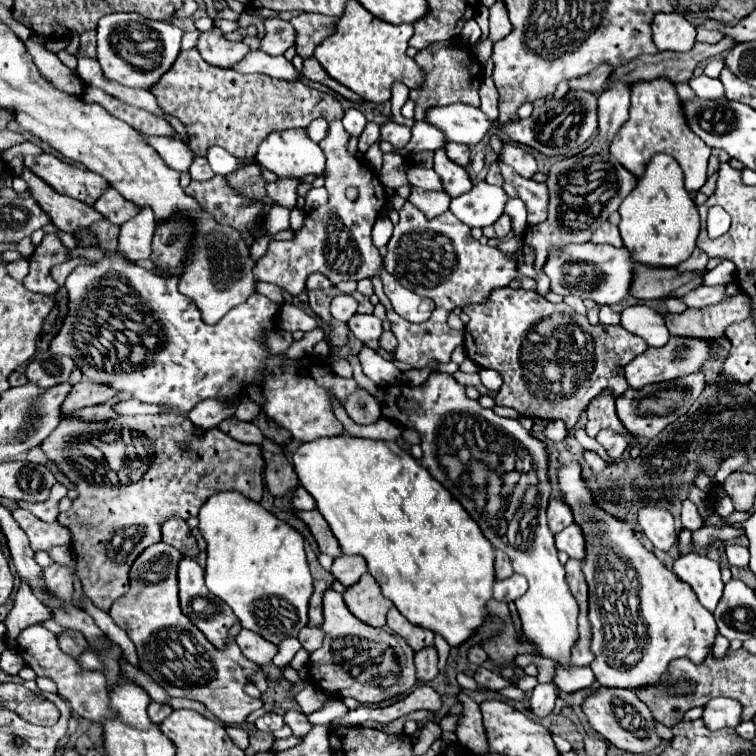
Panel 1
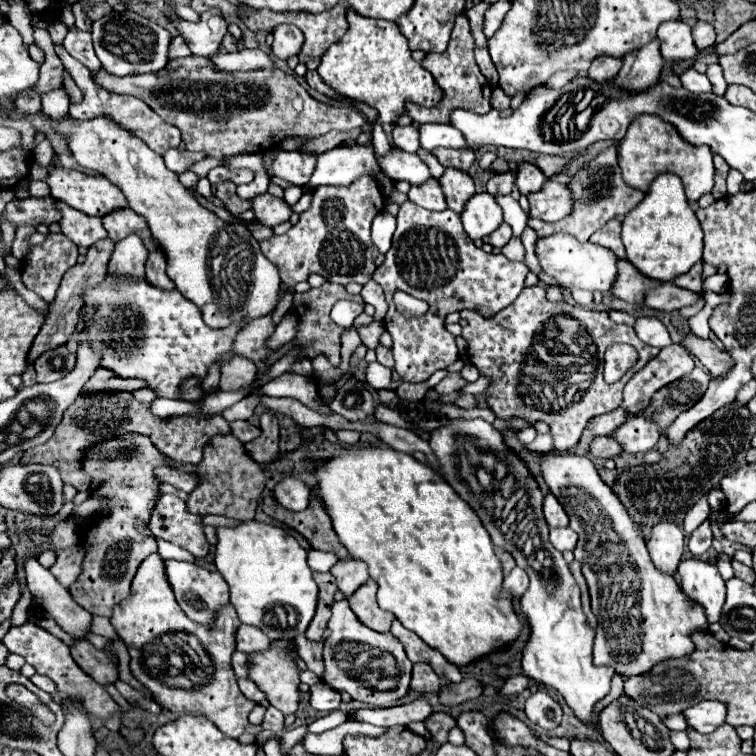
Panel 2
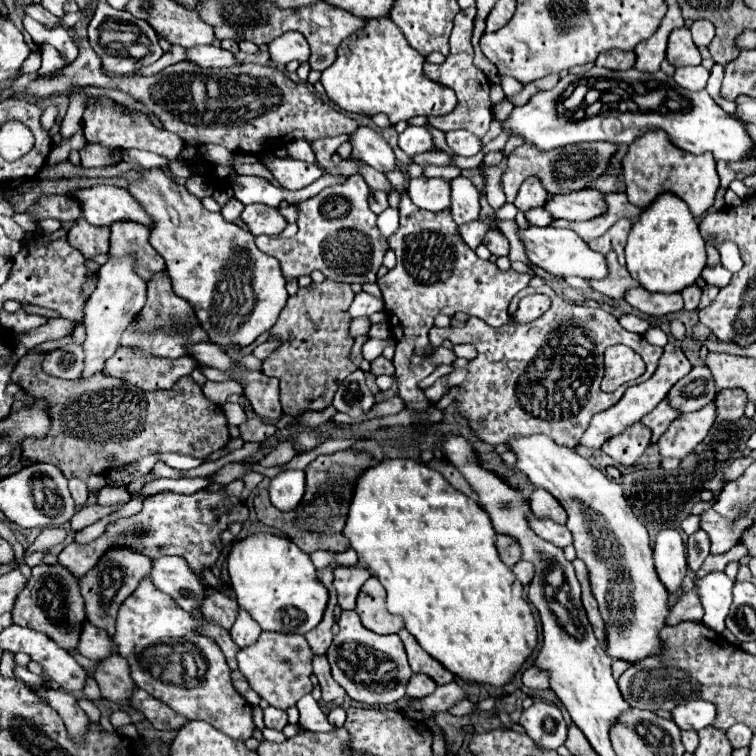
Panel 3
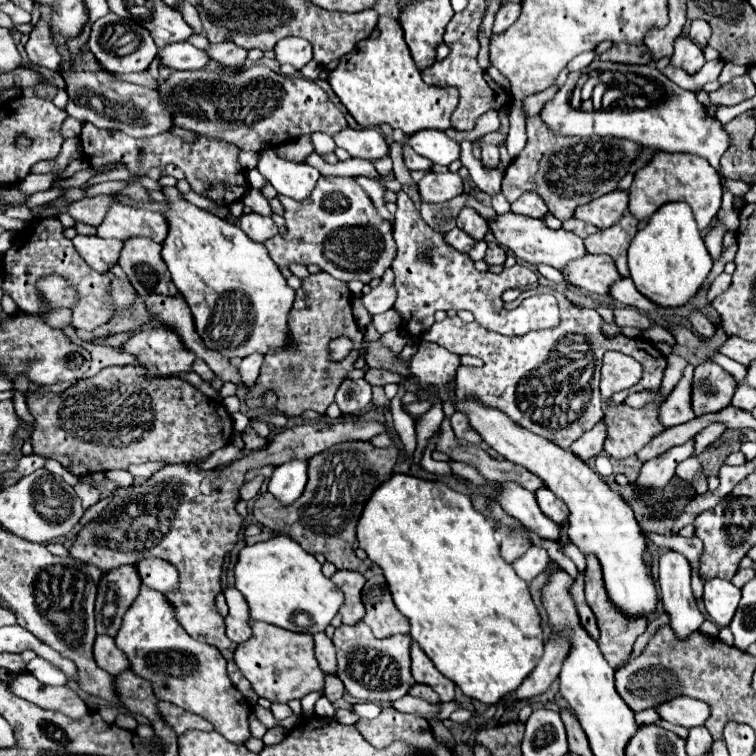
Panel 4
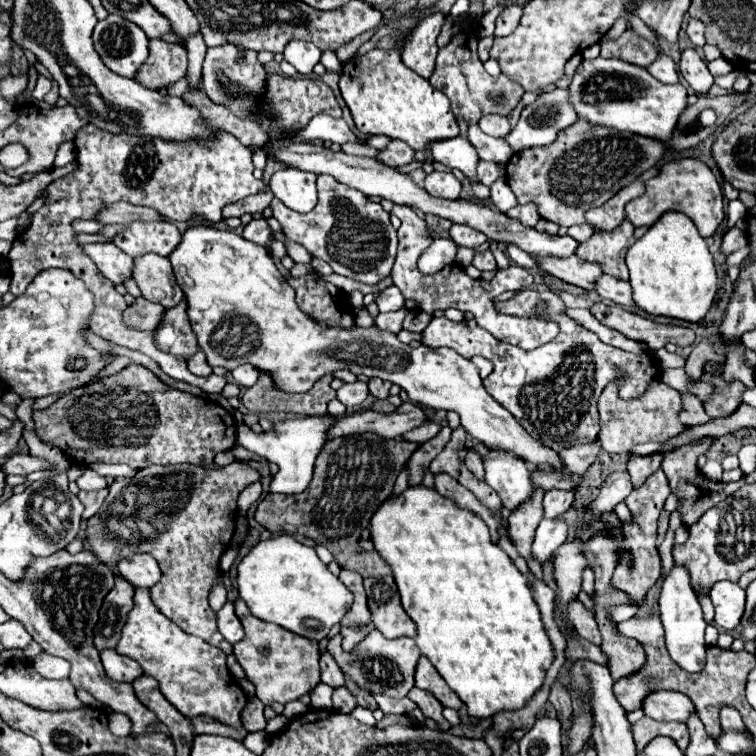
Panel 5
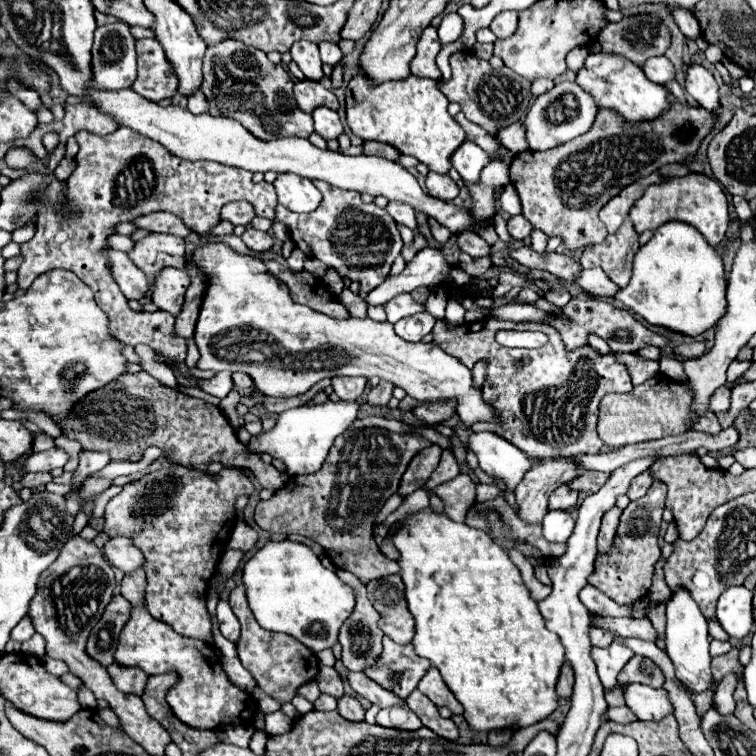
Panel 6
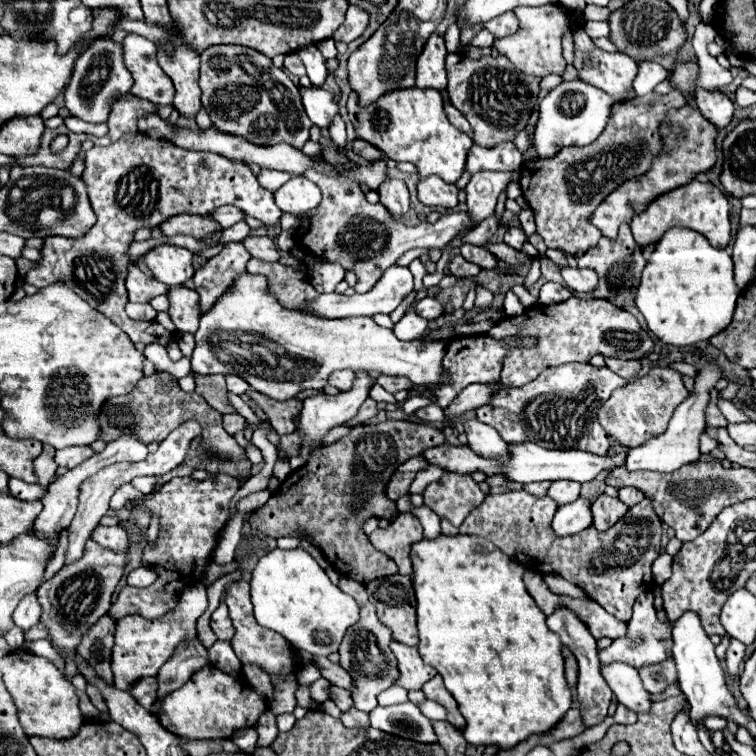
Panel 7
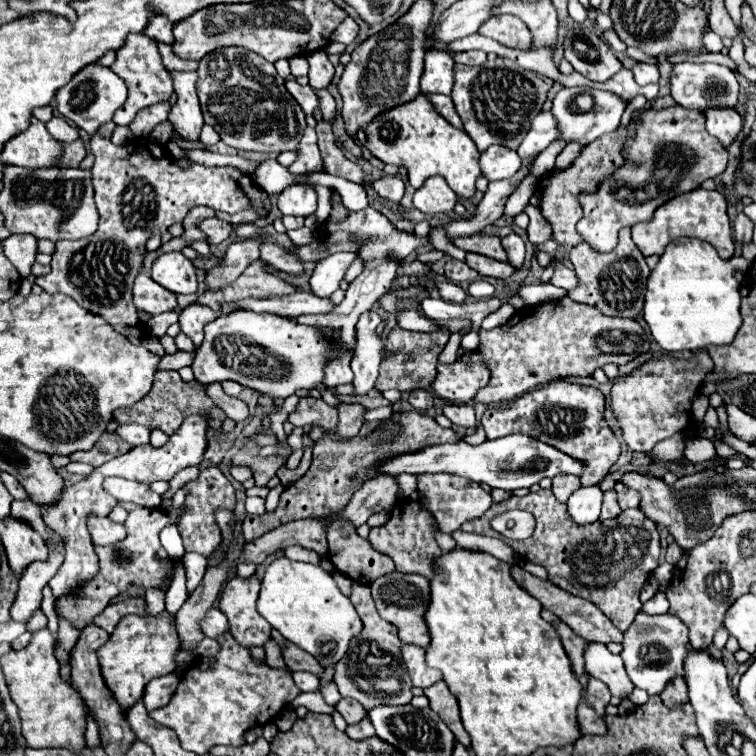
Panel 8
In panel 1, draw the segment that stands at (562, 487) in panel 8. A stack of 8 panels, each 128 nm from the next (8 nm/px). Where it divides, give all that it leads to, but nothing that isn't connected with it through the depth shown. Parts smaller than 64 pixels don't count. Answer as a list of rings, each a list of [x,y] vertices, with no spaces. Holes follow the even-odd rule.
[[[550,500],[548,504],[548,524],[552,534],[558,534],[560,530],[564,530],[566,526],[570,526],[574,522],[572,512],[568,510],[568,506],[562,500]]]

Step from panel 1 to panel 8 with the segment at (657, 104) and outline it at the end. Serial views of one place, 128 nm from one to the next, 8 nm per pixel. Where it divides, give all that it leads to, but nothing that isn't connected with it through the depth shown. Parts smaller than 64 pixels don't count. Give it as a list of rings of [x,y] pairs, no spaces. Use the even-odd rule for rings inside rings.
[[[694,190],[682,196],[676,196],[676,200],[670,200],[666,204],[662,204],[662,208],[656,210],[654,218],[648,224],[636,224],[632,226],[632,240],[638,246],[638,250],[644,256],[660,256],[664,252],[664,248],[676,240],[676,238],[698,238],[704,240],[708,244],[712,244],[720,258],[730,260],[734,256],[734,240],[732,240],[732,228],[730,228],[730,220],[726,214],[726,200],[720,192],[710,192],[710,190]],[[690,196],[692,196],[692,204],[690,204]]]

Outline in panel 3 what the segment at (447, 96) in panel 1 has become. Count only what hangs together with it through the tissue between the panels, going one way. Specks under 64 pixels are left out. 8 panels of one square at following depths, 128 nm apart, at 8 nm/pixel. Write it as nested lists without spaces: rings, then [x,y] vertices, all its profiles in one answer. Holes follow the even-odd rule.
[[[476,6],[460,10],[454,18],[454,27],[450,34],[450,54],[446,56],[444,64],[430,64],[424,62],[424,74],[426,78],[450,86],[456,96],[458,96],[458,106],[454,112],[438,118],[430,118],[430,126],[450,132],[450,130],[468,130],[476,136],[484,136],[490,128],[492,122],[492,108],[490,108],[490,82],[486,74],[474,66],[474,48],[472,48],[472,28],[474,28],[474,16],[476,16]]]

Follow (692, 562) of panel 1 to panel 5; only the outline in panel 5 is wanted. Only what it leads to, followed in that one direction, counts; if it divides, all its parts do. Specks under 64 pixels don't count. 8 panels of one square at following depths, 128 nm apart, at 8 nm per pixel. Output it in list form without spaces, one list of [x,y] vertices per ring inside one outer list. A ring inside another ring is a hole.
[[[718,582],[710,590],[712,604],[716,608],[716,626],[726,632],[732,632],[740,626],[740,618],[744,614],[746,590],[734,582]]]

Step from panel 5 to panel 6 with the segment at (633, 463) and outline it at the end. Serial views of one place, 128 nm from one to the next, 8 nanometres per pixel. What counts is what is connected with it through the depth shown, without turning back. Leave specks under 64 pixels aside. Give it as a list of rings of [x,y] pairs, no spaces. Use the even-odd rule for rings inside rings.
[[[642,472],[640,476],[636,476],[634,480],[632,480],[632,484],[630,484],[630,488],[628,488],[628,498],[630,500],[638,500],[638,498],[642,498],[646,492],[648,492],[648,488],[652,486],[652,476],[650,476],[650,472]]]

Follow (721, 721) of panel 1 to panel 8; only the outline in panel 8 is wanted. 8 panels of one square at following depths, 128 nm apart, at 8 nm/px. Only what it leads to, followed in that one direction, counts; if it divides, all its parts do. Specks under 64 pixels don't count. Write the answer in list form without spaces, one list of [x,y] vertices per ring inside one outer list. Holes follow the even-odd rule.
[[[590,642],[586,646],[586,652],[584,652],[584,658],[586,658],[586,672],[598,680],[602,680],[612,696],[618,696],[618,698],[626,698],[634,686],[626,674],[626,668],[622,664],[622,658],[612,654],[606,644],[600,644],[600,642]]]

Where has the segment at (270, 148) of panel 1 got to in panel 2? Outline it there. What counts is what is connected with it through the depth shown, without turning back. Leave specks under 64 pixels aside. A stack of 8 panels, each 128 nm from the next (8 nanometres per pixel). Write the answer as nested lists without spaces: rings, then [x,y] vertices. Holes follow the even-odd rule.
[[[296,150],[292,152],[276,152],[276,160],[274,160],[274,174],[282,180],[286,180],[288,184],[294,186],[306,186],[312,172],[316,166],[316,158],[314,156],[306,156],[300,154]]]

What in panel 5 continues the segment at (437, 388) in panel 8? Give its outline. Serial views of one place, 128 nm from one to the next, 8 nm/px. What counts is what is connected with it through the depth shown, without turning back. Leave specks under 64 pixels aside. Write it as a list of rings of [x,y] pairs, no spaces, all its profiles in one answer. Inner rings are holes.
[[[522,290],[514,294],[514,298],[510,300],[496,302],[496,310],[506,315],[526,318],[533,314],[533,304],[540,304],[540,302],[546,302],[548,305],[546,318],[555,321],[560,326],[560,332],[552,342],[536,350],[528,352],[528,350],[520,350],[518,346],[494,340],[474,320],[452,322],[444,316],[432,318],[428,328],[422,332],[422,344],[446,346],[456,350],[464,358],[482,354],[484,358],[492,360],[494,370],[486,378],[488,394],[498,404],[502,404],[518,420],[518,424],[530,436],[534,436],[534,440],[560,452],[574,444],[588,444],[598,440],[596,400],[612,380],[622,378],[618,386],[618,393],[622,399],[640,398],[644,390],[648,388],[648,384],[654,378],[658,378],[660,368],[658,368],[658,360],[654,352],[638,356],[638,354],[630,354],[630,352],[604,344],[594,332],[586,330],[582,324],[562,314],[564,304],[550,290],[544,290],[544,292]],[[576,350],[580,350],[580,356],[568,356]],[[560,378],[566,382],[560,382]]]

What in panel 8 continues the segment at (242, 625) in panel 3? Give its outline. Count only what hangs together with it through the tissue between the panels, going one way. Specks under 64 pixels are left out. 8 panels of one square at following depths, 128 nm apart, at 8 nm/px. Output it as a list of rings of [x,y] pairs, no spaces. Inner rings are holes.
[[[210,608],[210,612],[200,622],[200,628],[202,628],[204,636],[218,638],[220,634],[228,632],[228,620],[226,620],[226,616],[218,608]]]

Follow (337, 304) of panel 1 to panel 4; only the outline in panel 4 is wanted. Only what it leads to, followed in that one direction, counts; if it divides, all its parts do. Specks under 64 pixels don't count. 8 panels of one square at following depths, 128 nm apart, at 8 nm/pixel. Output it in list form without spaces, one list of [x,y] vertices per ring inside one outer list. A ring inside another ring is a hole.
[[[392,268],[386,270],[386,274],[382,276],[380,284],[376,288],[372,288],[370,294],[362,296],[362,304],[366,306],[366,310],[376,316],[382,314],[386,310],[390,310],[396,302],[396,288],[394,288],[394,272]]]

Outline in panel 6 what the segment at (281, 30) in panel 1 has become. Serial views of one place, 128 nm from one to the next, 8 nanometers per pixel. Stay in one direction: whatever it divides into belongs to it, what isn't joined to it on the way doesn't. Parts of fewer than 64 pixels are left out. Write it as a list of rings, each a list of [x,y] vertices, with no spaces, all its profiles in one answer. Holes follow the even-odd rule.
[[[300,40],[292,46],[290,54],[292,54],[292,60],[298,64],[298,68],[304,72],[304,76],[308,80],[320,80],[324,76],[318,46],[314,42]]]

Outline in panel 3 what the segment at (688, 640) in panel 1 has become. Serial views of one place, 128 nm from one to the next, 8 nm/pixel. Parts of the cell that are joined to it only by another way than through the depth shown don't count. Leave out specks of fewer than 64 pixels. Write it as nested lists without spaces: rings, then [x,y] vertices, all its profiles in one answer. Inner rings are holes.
[[[544,434],[534,436],[518,436],[506,442],[506,446],[516,454],[516,468],[528,476],[528,480],[534,486],[540,486],[548,490],[568,512],[568,530],[574,538],[574,548],[578,552],[578,558],[586,564],[590,572],[590,584],[592,592],[598,600],[600,614],[606,620],[606,632],[608,632],[608,656],[622,658],[628,662],[638,662],[650,654],[660,652],[660,638],[658,632],[662,630],[666,616],[668,616],[668,590],[658,580],[658,574],[654,570],[652,560],[652,548],[648,540],[646,526],[634,516],[632,508],[628,506],[622,486],[614,480],[608,480],[602,470],[594,468],[586,458],[582,458],[576,450],[558,446]]]

